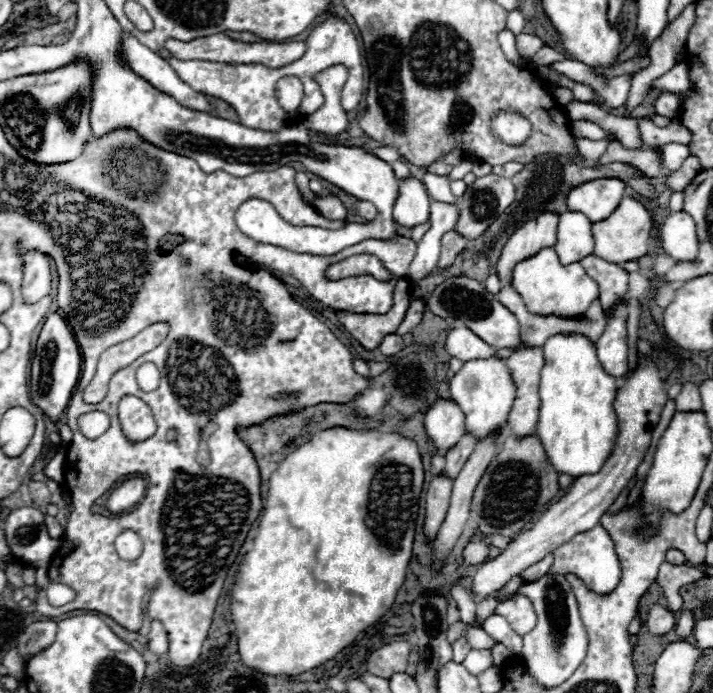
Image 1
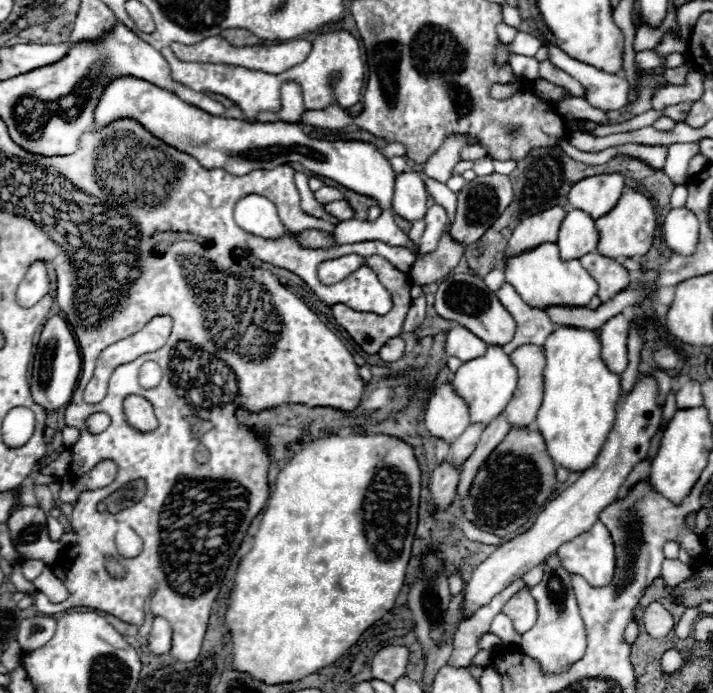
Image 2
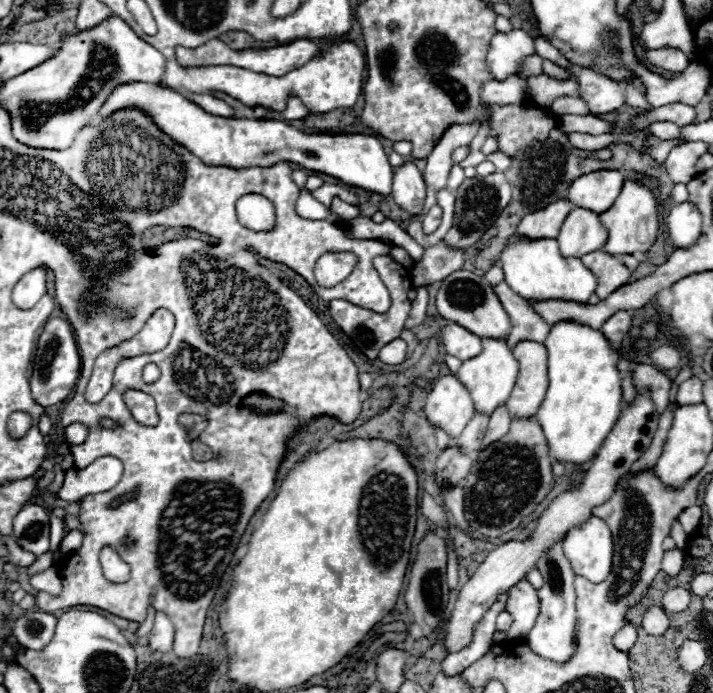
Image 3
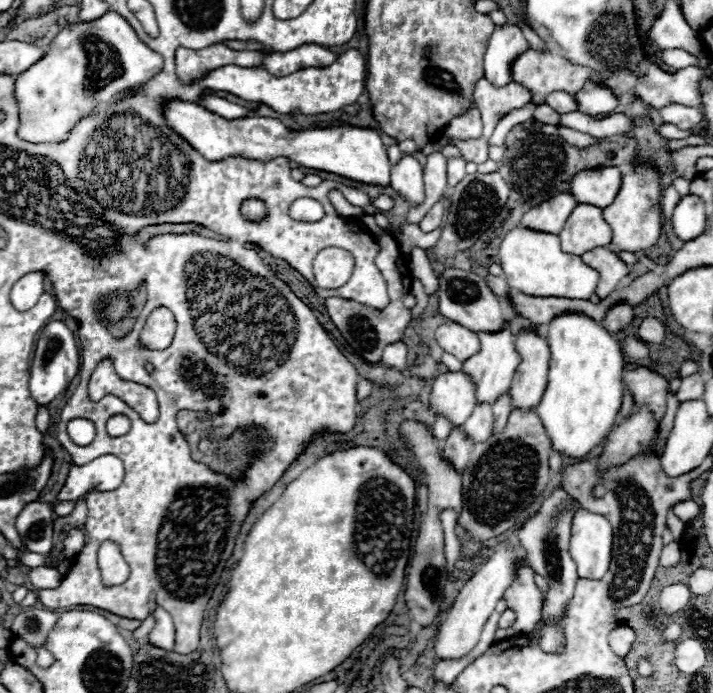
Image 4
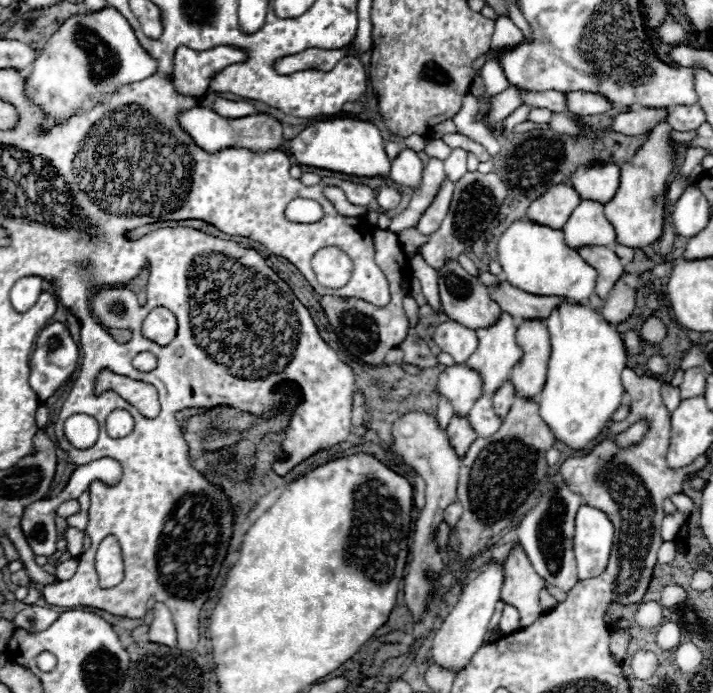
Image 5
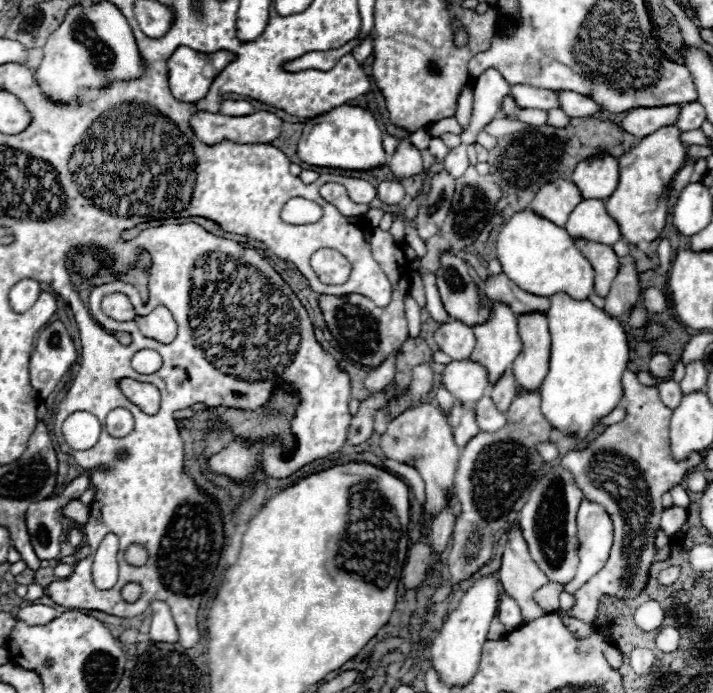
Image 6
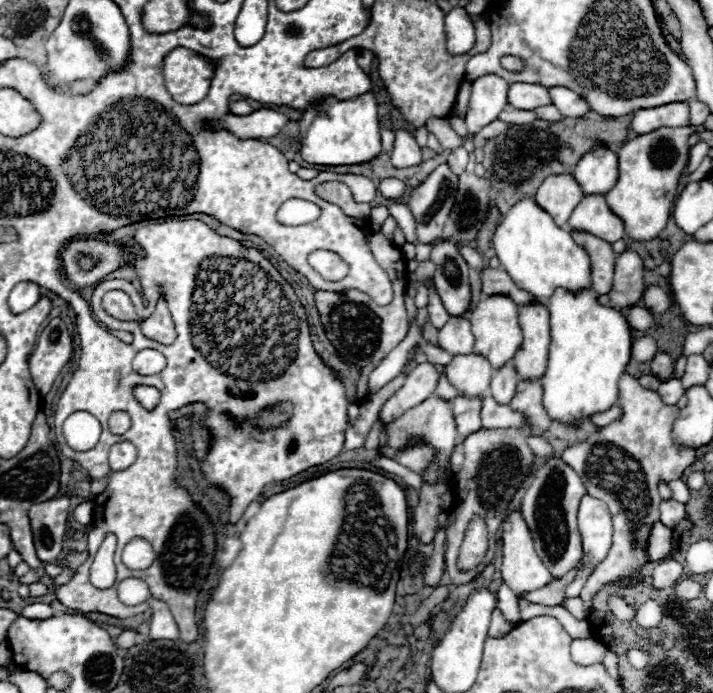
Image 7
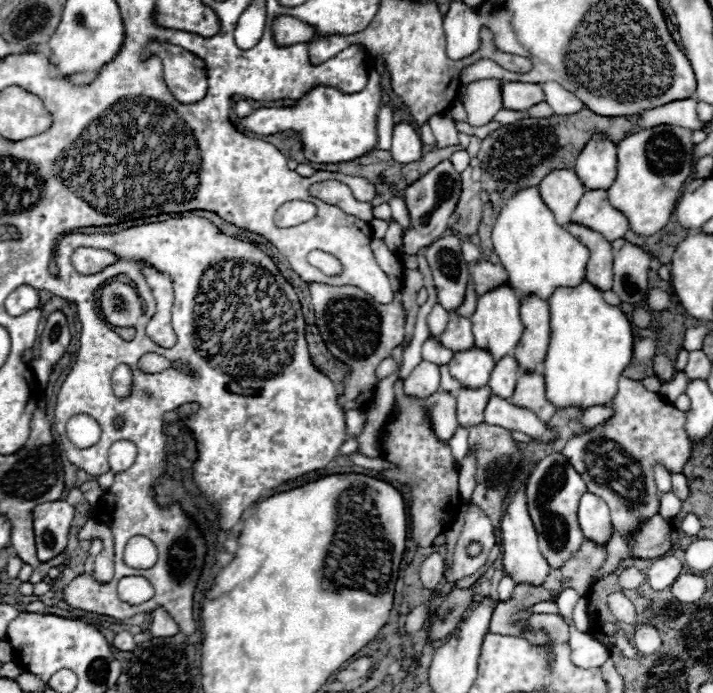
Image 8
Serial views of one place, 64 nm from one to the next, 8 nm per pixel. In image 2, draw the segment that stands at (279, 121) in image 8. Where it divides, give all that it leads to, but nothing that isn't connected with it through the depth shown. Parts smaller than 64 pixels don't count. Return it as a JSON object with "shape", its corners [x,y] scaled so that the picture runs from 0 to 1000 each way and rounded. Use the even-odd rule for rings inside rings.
{"shape":[[[163,110],[149,124],[132,159],[132,179],[137,185],[157,179],[160,173],[188,170],[194,173],[213,196],[227,202],[230,208],[272,225],[283,242],[314,242],[323,251],[342,254],[353,245],[381,245],[401,234],[421,234],[429,245],[457,254],[477,268],[516,283],[533,294],[533,315],[522,322],[509,325],[513,317],[491,316],[477,320],[468,329],[468,338],[452,332],[426,332],[415,341],[415,346],[426,358],[463,358],[471,352],[496,352],[513,346],[532,346],[550,355],[575,355],[575,343],[555,326],[550,312],[550,286],[553,286],[553,263],[555,251],[547,234],[533,222],[525,208],[516,205],[457,205],[457,202],[438,202],[432,199],[418,179],[407,176],[345,176],[345,173],[325,173],[295,167],[281,156],[272,156],[255,147],[247,136],[222,127],[205,115],[185,113],[185,110]]]}

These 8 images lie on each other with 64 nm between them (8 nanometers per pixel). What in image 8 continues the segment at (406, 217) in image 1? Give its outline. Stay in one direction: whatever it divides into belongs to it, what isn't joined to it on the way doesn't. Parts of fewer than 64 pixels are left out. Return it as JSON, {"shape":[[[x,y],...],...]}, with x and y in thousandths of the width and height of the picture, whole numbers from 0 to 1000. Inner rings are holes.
{"shape":[[[561,176],[553,182],[547,222],[561,237],[583,234],[592,228],[592,202],[589,202],[589,196],[578,179]]]}

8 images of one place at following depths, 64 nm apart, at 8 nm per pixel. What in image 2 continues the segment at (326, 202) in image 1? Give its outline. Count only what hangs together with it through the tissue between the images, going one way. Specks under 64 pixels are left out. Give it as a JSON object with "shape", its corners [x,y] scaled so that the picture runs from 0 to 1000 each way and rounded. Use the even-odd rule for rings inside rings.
{"shape":[[[482,289],[460,291],[460,294],[454,294],[454,303],[457,303],[460,309],[466,309],[468,315],[474,315],[474,317],[491,317],[491,315],[496,312],[494,300],[491,300],[488,291],[482,291]]]}

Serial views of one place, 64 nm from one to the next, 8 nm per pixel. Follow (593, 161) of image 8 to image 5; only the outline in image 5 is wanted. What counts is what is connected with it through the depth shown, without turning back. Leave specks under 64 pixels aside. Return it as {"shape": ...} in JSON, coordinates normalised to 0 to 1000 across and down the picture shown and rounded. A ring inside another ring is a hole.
{"shape":[[[864,237],[813,240],[802,251],[799,263],[816,289],[833,289],[850,294],[861,286],[870,268],[870,242]]]}

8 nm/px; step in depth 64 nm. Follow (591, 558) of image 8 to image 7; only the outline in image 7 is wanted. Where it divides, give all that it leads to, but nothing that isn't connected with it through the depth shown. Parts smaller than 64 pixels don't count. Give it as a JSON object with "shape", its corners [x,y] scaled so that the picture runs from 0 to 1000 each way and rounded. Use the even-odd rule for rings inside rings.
{"shape":[[[811,814],[811,820],[802,823],[794,834],[783,835],[781,840],[773,841],[770,846],[762,846],[757,851],[749,851],[749,854],[738,857],[738,866],[764,874],[784,873],[784,869],[788,867],[788,854],[791,854],[791,847],[805,837],[805,831],[808,831],[811,823],[813,823],[813,814]],[[696,880],[696,883],[690,886],[690,900],[687,900],[684,918],[693,918],[693,921],[698,921],[698,918],[710,918],[718,906],[721,906],[721,903],[715,903],[715,900],[704,892],[701,880]]]}

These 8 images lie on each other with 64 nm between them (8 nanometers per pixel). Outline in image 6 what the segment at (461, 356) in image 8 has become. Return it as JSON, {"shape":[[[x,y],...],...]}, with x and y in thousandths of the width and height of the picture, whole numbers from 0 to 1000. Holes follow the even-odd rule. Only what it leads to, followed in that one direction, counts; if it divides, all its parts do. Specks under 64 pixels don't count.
{"shape":[[[637,519],[623,531],[620,554],[637,571],[637,577],[648,580],[648,586],[662,586],[684,560],[684,540],[682,531],[670,528],[668,522]]]}

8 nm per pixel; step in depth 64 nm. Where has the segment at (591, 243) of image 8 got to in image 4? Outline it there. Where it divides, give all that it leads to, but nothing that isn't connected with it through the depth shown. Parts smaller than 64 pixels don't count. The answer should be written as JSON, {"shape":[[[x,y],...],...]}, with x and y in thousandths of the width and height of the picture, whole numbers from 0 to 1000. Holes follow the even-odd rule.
{"shape":[[[853,358],[827,361],[827,364],[816,367],[816,375],[827,387],[833,387],[839,392],[839,398],[842,398],[839,416],[836,416],[836,424],[842,430],[850,430],[856,421],[861,421],[867,407],[875,398],[881,398],[881,384],[861,364],[856,364]]]}

